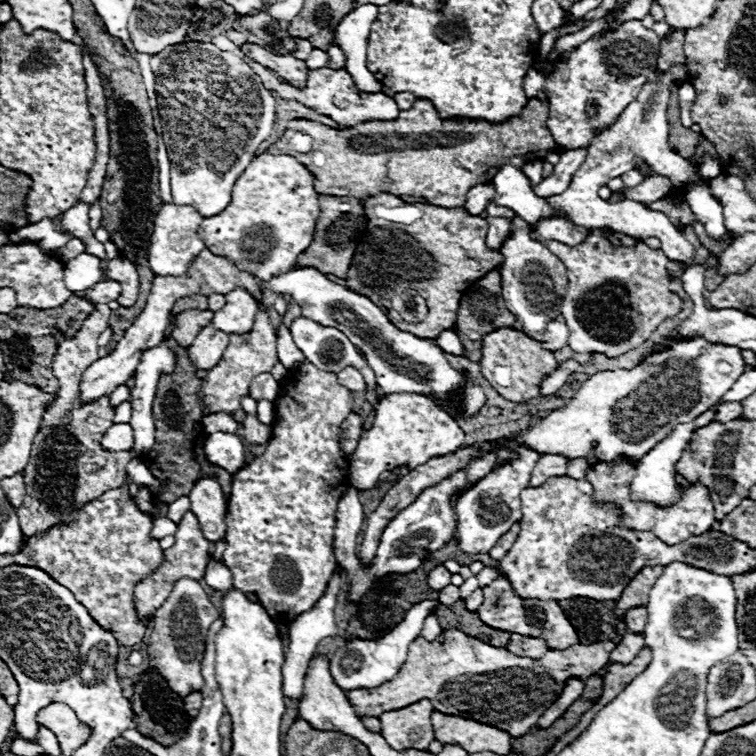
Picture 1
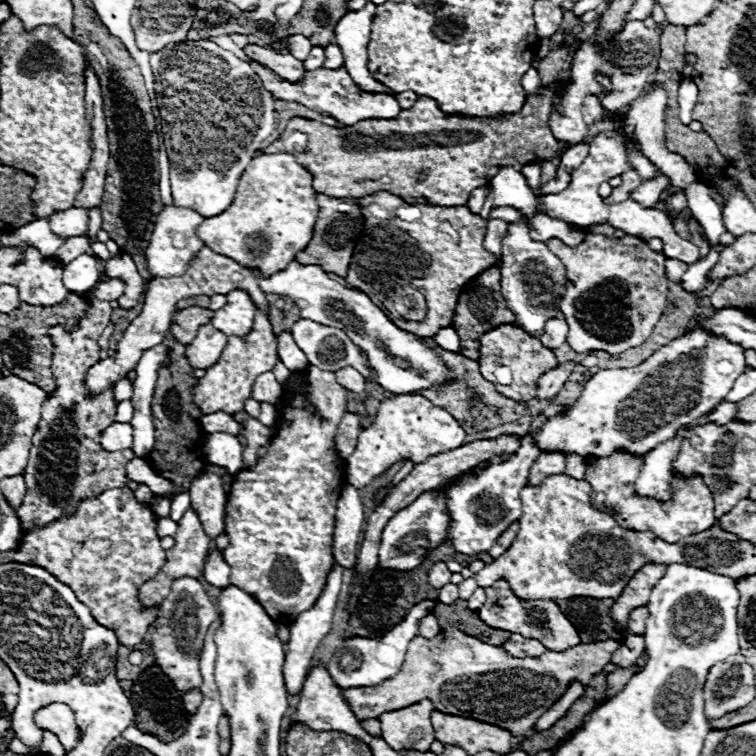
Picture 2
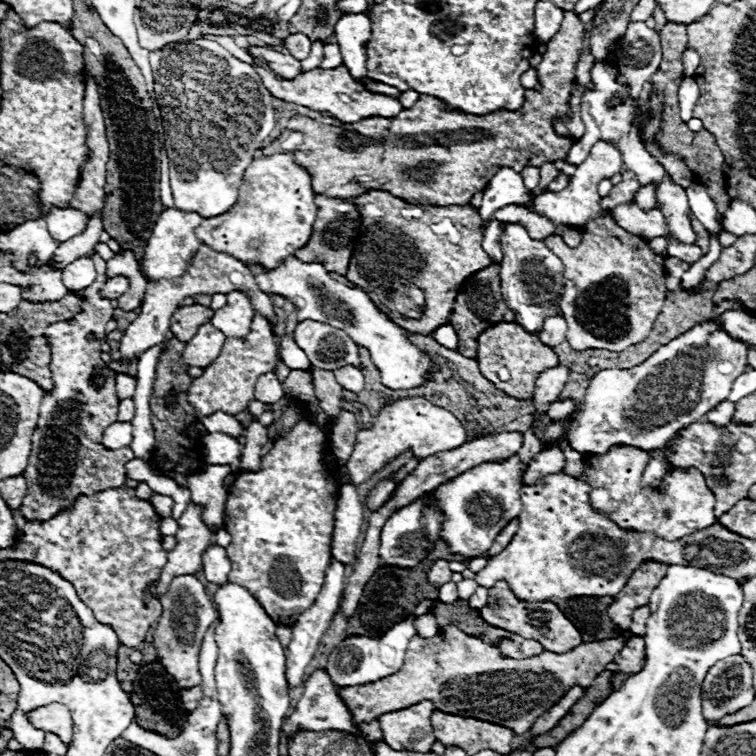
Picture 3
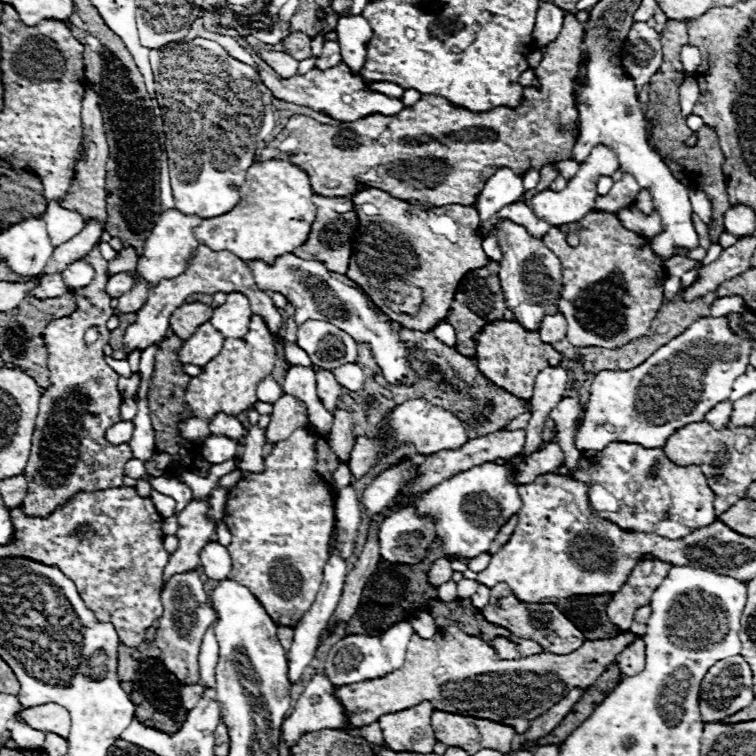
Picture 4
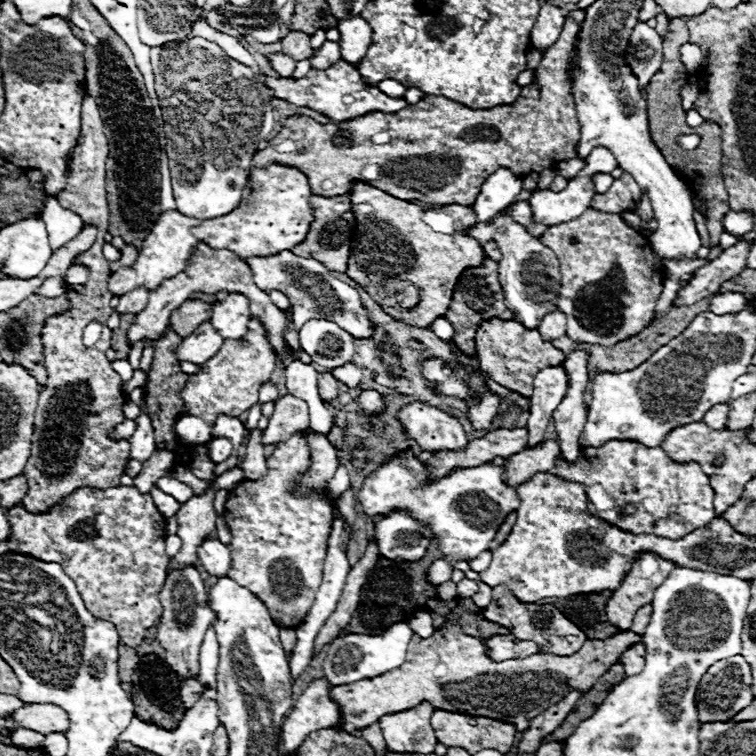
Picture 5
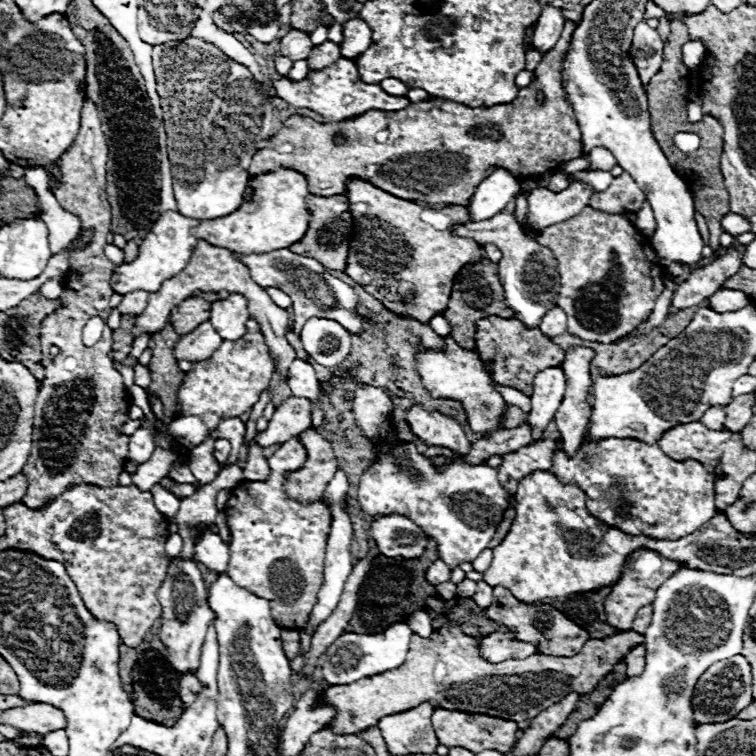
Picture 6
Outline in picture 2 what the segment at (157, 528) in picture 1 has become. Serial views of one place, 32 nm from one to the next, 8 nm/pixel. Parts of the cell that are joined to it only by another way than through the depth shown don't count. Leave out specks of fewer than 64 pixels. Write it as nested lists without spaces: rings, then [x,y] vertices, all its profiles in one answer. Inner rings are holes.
[[[158,518],[158,536],[174,536],[176,534],[176,522],[170,518]]]

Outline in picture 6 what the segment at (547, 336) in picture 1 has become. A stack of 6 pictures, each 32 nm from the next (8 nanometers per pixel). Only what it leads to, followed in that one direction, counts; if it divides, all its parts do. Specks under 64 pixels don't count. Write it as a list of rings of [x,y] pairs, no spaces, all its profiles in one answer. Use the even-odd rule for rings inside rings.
[[[554,306],[550,308],[542,322],[540,322],[540,328],[542,332],[546,332],[546,336],[554,338],[554,336],[560,336],[562,332],[566,332],[566,312],[562,312],[560,306]]]

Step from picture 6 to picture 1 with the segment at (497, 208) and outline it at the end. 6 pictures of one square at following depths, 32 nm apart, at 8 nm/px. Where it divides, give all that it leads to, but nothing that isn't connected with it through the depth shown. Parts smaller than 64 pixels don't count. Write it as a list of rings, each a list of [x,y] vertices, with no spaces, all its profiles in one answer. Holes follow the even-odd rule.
[[[504,166],[498,170],[498,174],[492,178],[494,186],[494,204],[512,208],[518,216],[524,220],[538,220],[538,218],[550,218],[552,208],[546,208],[544,200],[538,198],[526,180],[524,172],[514,166]]]

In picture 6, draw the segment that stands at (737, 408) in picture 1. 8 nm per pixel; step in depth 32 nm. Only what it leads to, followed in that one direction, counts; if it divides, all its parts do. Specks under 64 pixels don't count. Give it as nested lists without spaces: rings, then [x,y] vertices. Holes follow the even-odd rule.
[[[710,408],[710,410],[704,414],[704,418],[702,418],[700,422],[702,422],[702,424],[708,428],[708,430],[710,430],[710,428],[718,430],[718,428],[722,428],[724,418],[726,418],[724,408]]]

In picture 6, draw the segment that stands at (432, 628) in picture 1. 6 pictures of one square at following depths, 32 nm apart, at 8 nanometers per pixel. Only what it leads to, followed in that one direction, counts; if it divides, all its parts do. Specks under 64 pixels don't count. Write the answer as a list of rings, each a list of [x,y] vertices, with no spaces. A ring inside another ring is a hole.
[[[424,610],[414,612],[414,614],[408,618],[408,626],[410,626],[416,634],[420,634],[420,636],[424,636],[424,638],[432,634],[432,620],[430,620],[430,616],[428,616]]]

